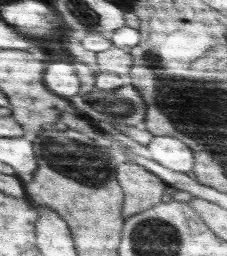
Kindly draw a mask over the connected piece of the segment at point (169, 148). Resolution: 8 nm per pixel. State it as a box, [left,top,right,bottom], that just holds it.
[145,136,194,173]

